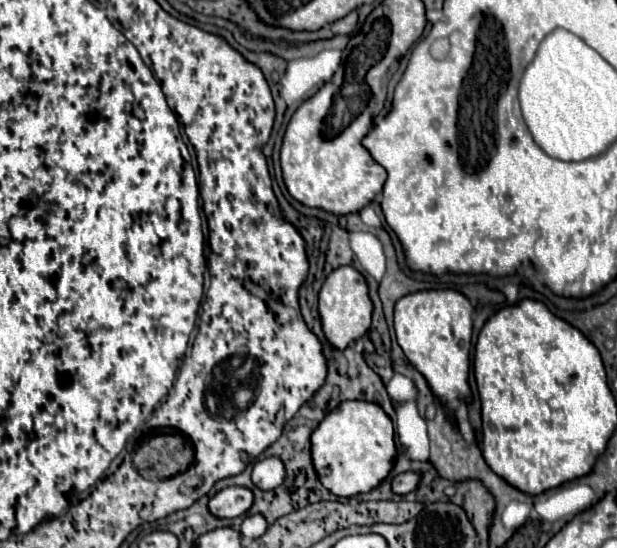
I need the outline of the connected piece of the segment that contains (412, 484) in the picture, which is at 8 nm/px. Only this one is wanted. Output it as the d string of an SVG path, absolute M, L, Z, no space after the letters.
M400 473L392 479L392 491L398 495L406 495L410 491L414 491L418 485L418 473Z

